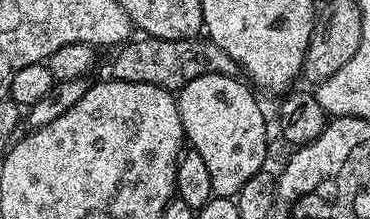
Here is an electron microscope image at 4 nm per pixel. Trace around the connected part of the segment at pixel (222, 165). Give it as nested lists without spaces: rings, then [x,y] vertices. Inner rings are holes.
[[[199,75],[176,94],[185,140],[207,166],[215,197],[236,198],[243,183],[266,168],[269,129],[265,126],[265,113],[254,90],[242,81],[227,75]]]

